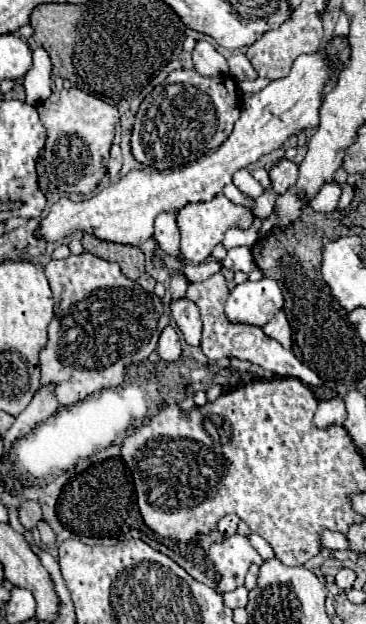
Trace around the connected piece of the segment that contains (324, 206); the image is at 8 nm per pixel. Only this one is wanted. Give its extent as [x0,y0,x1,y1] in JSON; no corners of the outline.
[311,184,341,214]

